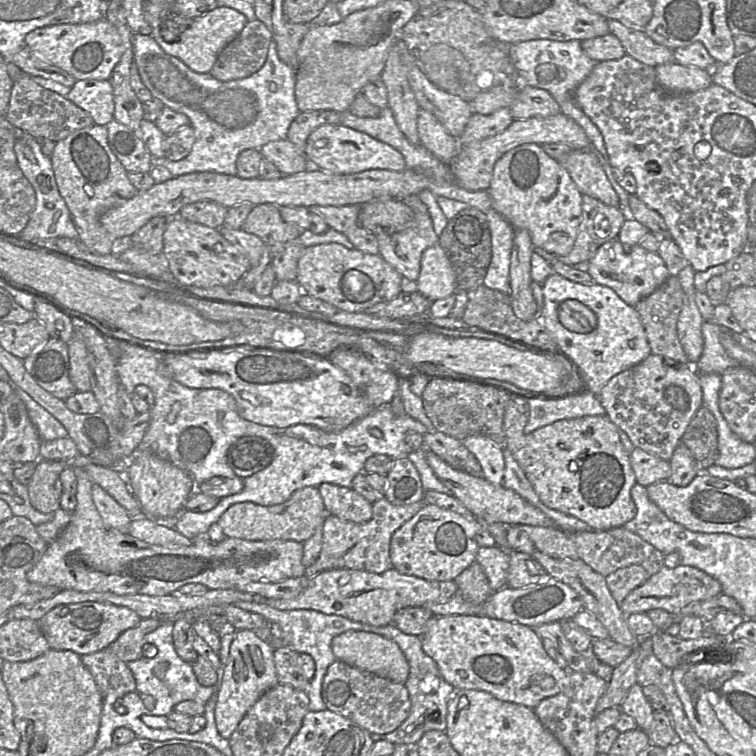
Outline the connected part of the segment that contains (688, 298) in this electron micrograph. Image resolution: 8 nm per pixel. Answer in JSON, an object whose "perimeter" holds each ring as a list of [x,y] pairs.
{"perimeter":[[[690,264],[677,275],[684,292],[684,303],[677,320],[677,335],[691,365],[700,359],[704,345],[702,335],[704,319],[695,302],[694,275],[695,271]]]}

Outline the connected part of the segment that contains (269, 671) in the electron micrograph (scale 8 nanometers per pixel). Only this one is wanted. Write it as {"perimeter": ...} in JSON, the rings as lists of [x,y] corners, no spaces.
{"perimeter":[[[237,630],[230,645],[228,662],[223,668],[221,686],[217,692],[215,722],[219,734],[229,739],[251,706],[269,689],[278,684],[273,659],[274,648],[259,638],[255,631]]]}

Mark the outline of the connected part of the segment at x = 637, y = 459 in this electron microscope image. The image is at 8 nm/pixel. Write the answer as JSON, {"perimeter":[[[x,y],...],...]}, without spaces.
{"perimeter":[[[635,448],[630,453],[630,463],[636,483],[644,487],[657,482],[667,481],[671,475],[670,462],[653,454]]]}

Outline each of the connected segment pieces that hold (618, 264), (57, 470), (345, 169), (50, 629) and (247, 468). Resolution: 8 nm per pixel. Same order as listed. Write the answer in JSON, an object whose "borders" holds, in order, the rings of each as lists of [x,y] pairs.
{"borders":[[[[617,238],[601,245],[588,262],[588,272],[593,280],[613,289],[630,306],[650,295],[670,275],[657,252],[650,252],[638,244],[623,244]]],[[[38,460],[27,488],[31,505],[42,513],[54,513],[60,508],[59,496],[55,493],[55,482],[68,463],[57,460]]],[[[341,124],[322,125],[315,129],[307,140],[304,154],[310,166],[333,174],[356,174],[373,169],[403,171],[407,168],[405,159],[398,150]]],[[[86,601],[56,606],[48,611],[38,623],[51,649],[71,650],[83,656],[103,650],[121,633],[137,626],[140,621],[140,616],[127,607]]],[[[243,436],[234,442],[227,452],[229,466],[242,479],[266,468],[273,457],[273,447],[259,436]]]]}

